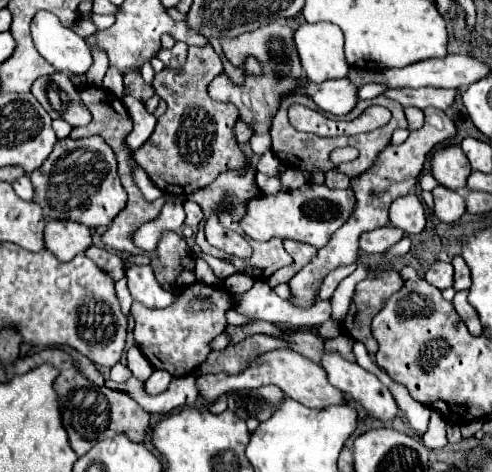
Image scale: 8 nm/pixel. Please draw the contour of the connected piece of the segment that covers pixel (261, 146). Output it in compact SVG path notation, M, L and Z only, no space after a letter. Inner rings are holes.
M265 132L265 134L255 134L249 144L251 144L251 150L253 150L255 154L265 154L265 152L269 152L269 148L271 148L271 138L269 138L267 132Z

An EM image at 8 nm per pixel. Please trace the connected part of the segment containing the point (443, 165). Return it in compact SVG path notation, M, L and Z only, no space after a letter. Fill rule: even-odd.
M459 144L439 148L431 158L431 174L435 180L451 190L465 188L467 176L471 174L471 164Z

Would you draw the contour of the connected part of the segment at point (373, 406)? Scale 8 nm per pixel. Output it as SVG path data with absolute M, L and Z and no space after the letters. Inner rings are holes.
M325 352L323 368L327 370L329 382L343 390L351 400L355 400L371 418L391 426L397 418L397 404L385 384L359 364L343 360L339 354Z

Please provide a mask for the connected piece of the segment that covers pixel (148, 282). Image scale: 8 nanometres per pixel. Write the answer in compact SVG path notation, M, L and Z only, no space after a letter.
M129 266L127 268L129 292L133 302L141 302L147 308L167 308L175 302L181 288L165 290L153 276L151 266Z

